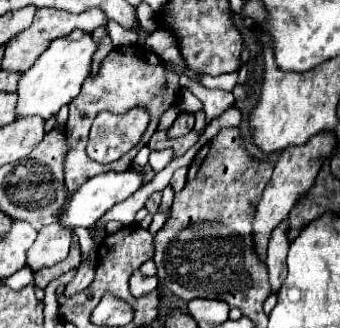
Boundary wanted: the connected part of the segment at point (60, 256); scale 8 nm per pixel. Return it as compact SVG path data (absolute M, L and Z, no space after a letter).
M49 224L39 230L37 240L27 250L27 268L37 272L41 268L53 266L67 258L71 244L71 230L61 228L59 224Z

